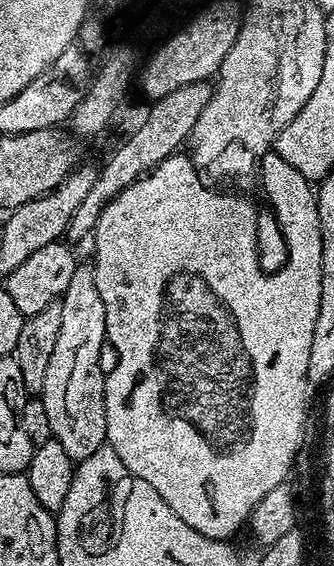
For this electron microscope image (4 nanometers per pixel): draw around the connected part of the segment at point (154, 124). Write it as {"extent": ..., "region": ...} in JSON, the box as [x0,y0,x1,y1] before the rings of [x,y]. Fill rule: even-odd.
{"extent":[67,82,213,242],"region":[[[208,82],[190,84],[186,88],[178,88],[178,92],[170,92],[170,96],[155,99],[144,118],[144,123],[109,156],[96,172],[96,179],[90,187],[90,193],[82,199],[82,204],[74,212],[68,225],[67,241],[80,242],[91,235],[96,229],[100,213],[130,184],[134,184],[152,170],[162,160],[172,157],[181,149],[180,145],[187,143],[192,137],[194,124],[198,124],[198,116],[202,116],[202,108],[210,104],[213,87]]]}

